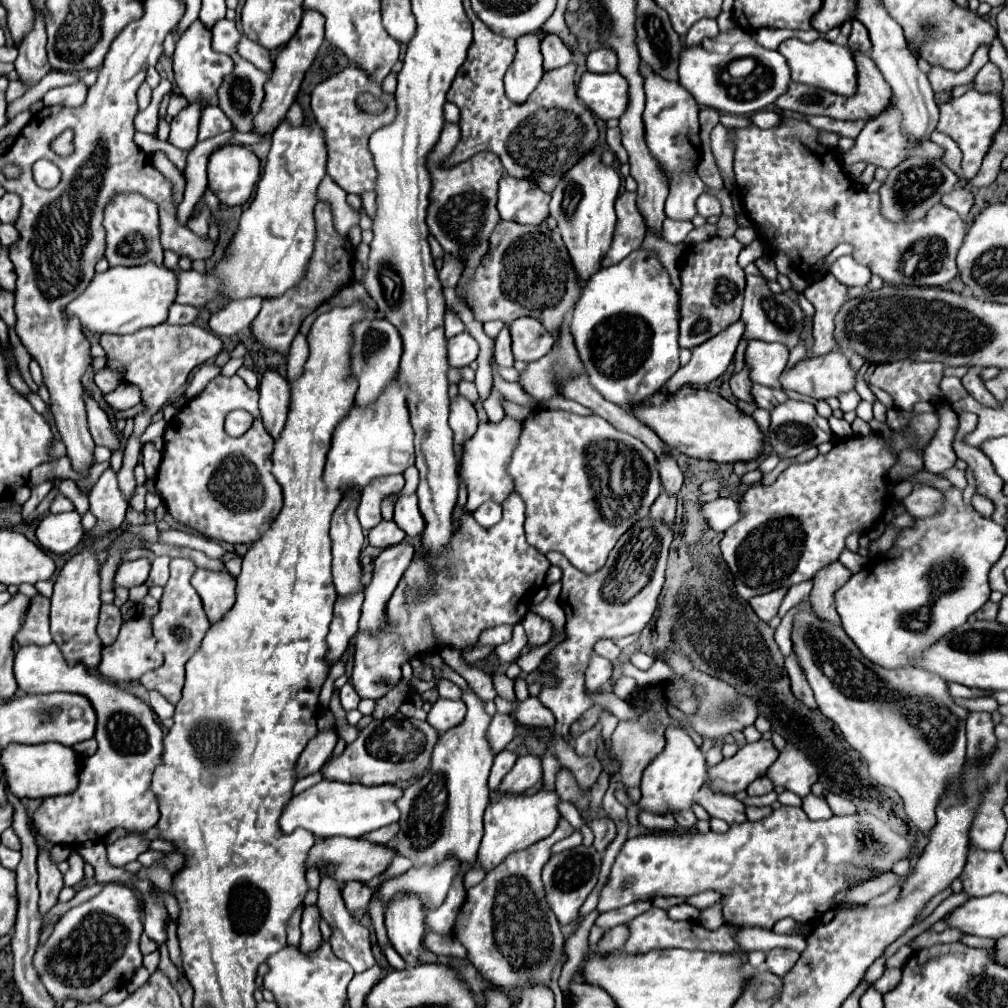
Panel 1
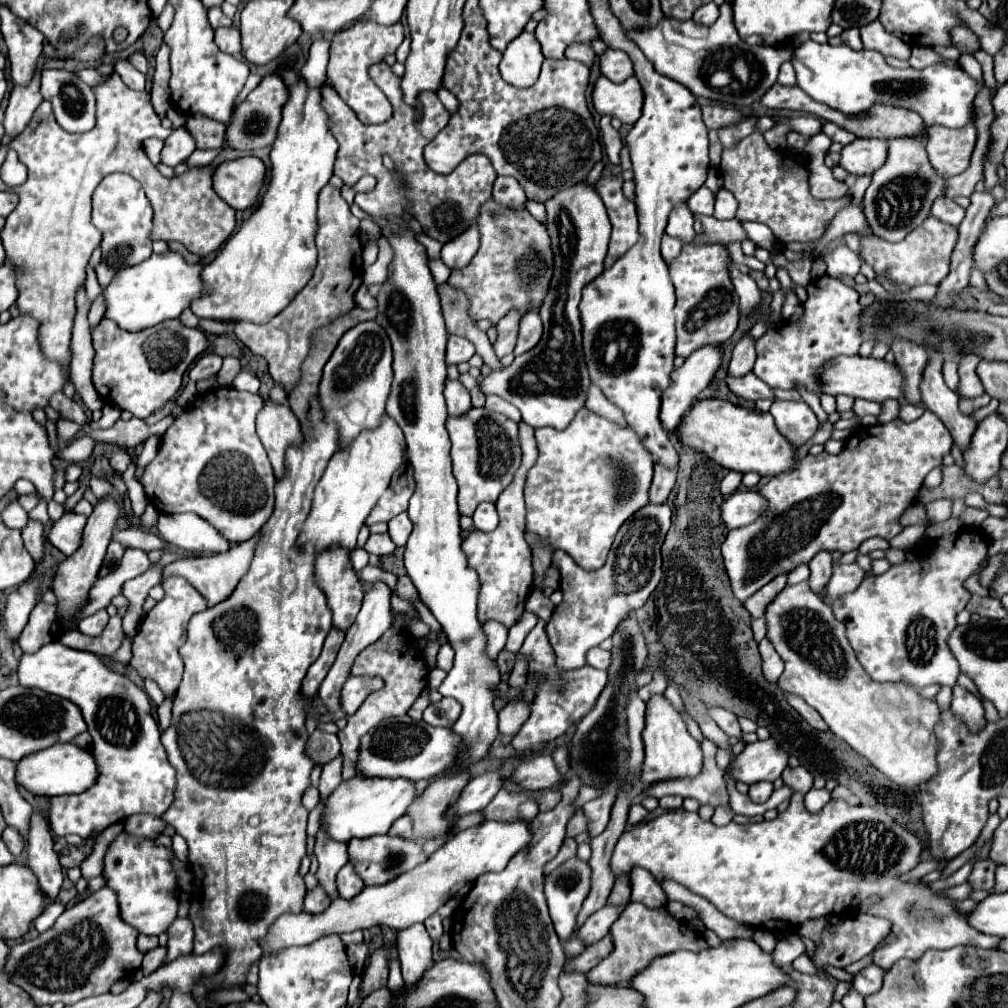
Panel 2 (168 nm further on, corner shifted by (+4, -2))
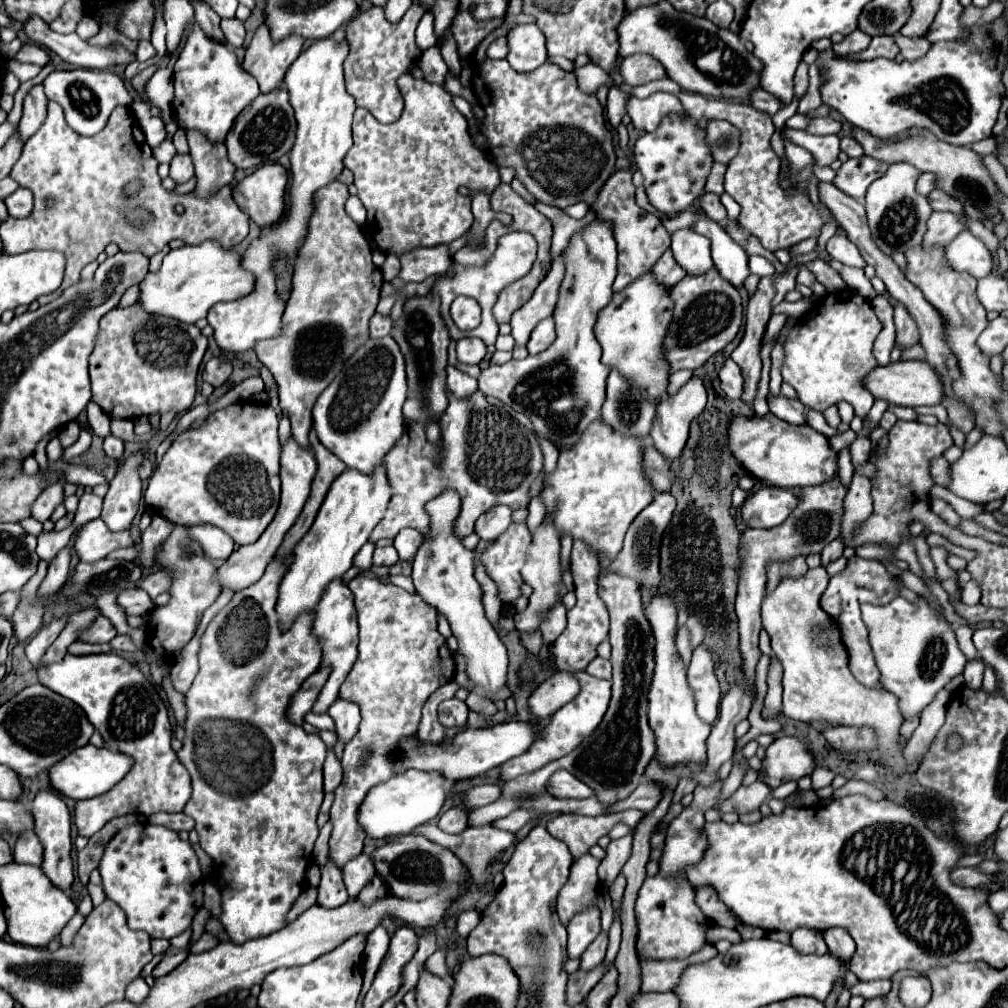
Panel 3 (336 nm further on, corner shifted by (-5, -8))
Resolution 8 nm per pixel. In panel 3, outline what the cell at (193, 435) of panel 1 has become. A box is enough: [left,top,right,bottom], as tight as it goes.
[145,400,281,544]

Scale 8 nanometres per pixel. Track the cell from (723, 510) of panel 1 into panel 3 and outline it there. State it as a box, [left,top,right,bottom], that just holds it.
[741,488,799,528]

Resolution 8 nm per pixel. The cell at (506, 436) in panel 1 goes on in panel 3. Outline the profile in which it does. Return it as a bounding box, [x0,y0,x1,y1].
[369,390,543,542]

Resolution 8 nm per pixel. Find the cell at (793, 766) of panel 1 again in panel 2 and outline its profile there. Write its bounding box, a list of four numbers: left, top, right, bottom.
[612,766,1000,968]

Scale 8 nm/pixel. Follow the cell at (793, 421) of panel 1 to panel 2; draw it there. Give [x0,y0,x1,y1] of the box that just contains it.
[770,400,820,446]

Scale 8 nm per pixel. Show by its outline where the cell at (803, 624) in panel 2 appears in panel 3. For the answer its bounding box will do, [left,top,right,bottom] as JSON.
[761,566,909,772]

